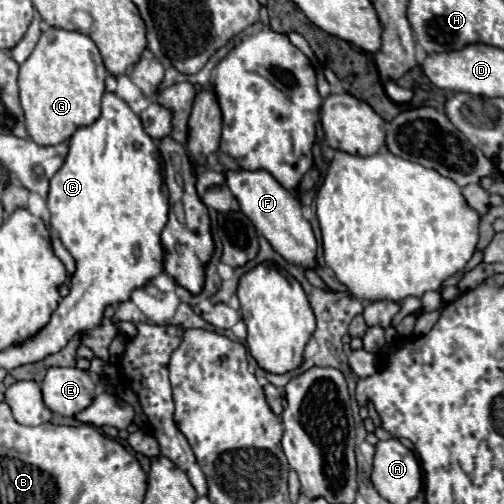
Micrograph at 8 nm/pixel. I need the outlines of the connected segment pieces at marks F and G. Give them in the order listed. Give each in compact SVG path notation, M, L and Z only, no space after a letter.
M266 170L226 172L226 184L240 202L242 212L258 230L258 234L262 234L286 262L302 268L316 266L316 236L312 232L310 222L302 216L302 206L292 192L282 188Z
M60 28L42 32L36 48L20 66L20 104L30 138L40 146L54 146L68 140L76 128L92 124L100 116L106 68L90 36Z

